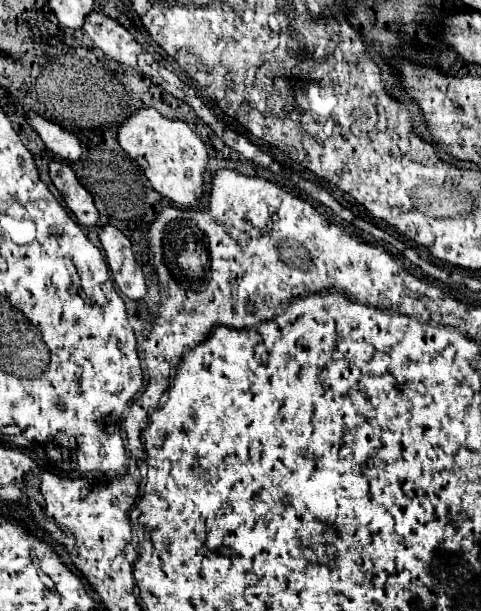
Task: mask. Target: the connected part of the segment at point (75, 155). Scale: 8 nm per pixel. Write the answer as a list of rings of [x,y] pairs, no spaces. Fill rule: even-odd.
[[[28,112],[28,122],[40,134],[40,138],[44,140],[44,144],[48,146],[48,150],[54,156],[58,156],[70,164],[76,164],[82,158],[82,144],[72,132],[64,130],[62,126],[58,126],[34,112]]]

